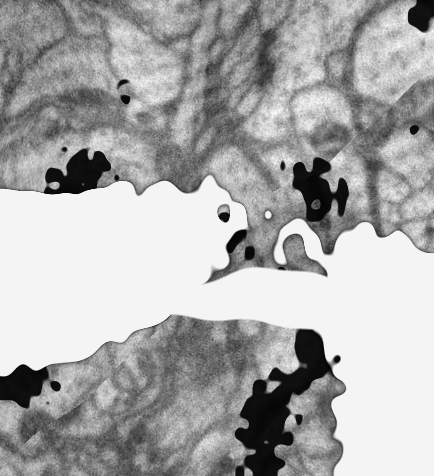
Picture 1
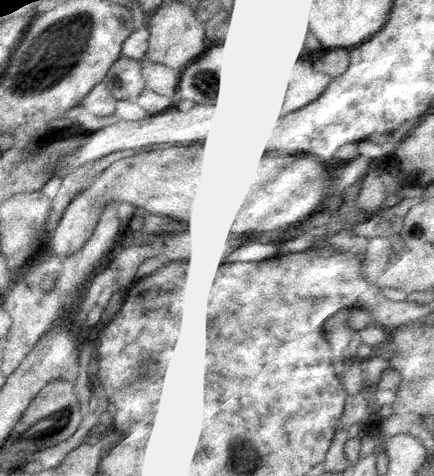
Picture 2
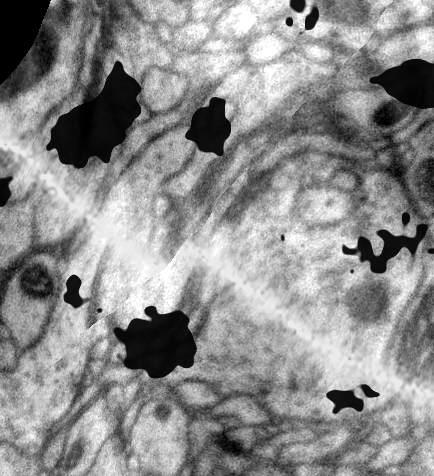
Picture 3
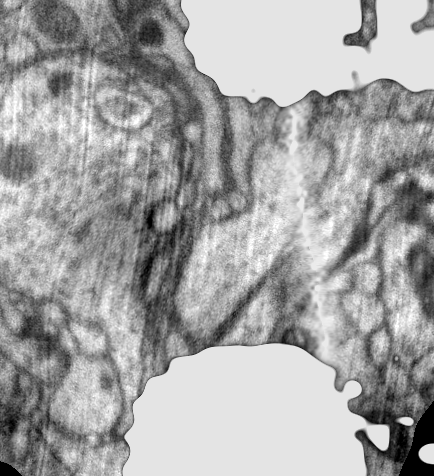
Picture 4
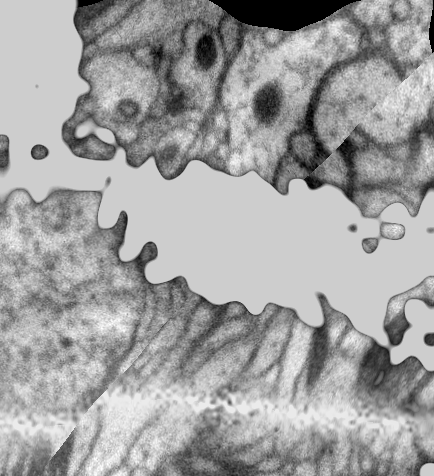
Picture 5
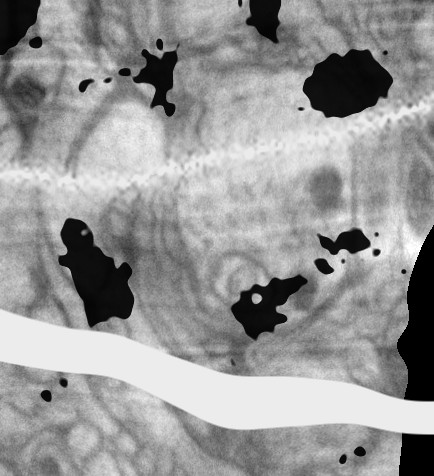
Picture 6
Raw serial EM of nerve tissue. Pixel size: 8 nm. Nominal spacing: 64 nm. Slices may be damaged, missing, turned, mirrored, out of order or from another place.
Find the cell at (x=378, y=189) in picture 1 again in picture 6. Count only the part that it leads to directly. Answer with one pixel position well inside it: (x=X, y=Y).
(x=6, y=143)

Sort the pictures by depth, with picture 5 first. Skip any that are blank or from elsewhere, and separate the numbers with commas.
5, 2, 3, 4, 6, 1

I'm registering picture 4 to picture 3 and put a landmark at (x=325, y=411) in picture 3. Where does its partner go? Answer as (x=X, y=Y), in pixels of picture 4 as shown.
(x=1, y=264)

